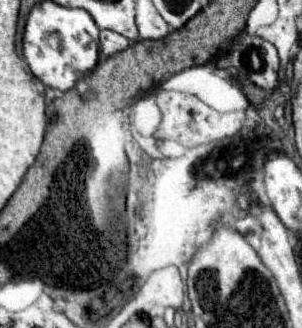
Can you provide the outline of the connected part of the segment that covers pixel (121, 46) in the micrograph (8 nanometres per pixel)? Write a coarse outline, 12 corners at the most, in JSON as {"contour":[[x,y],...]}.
{"contour":[[101,31],[101,53],[111,57],[129,47],[123,35]]}

